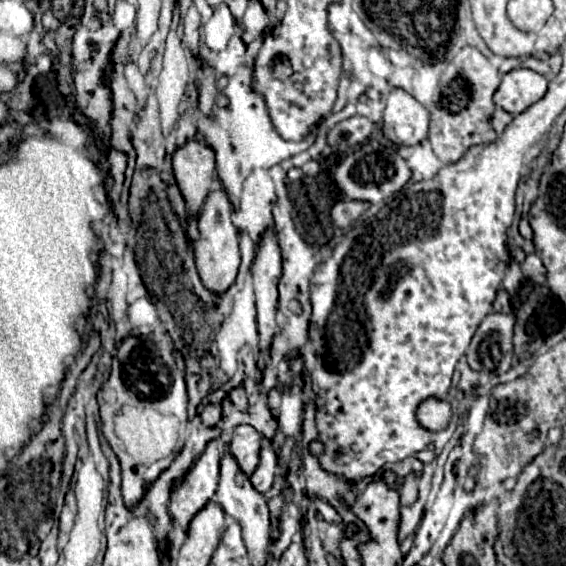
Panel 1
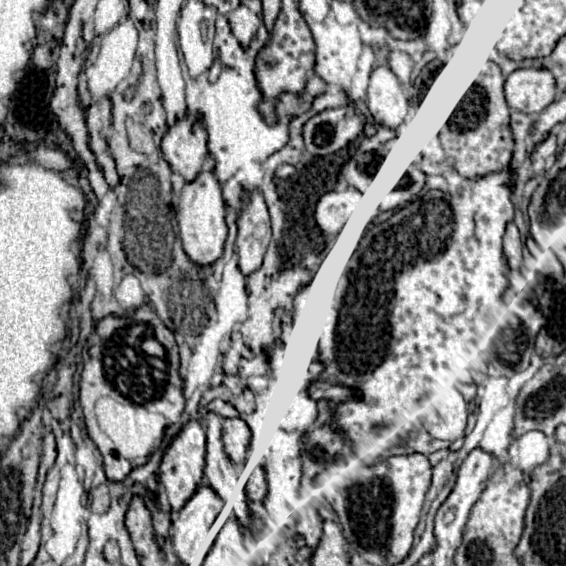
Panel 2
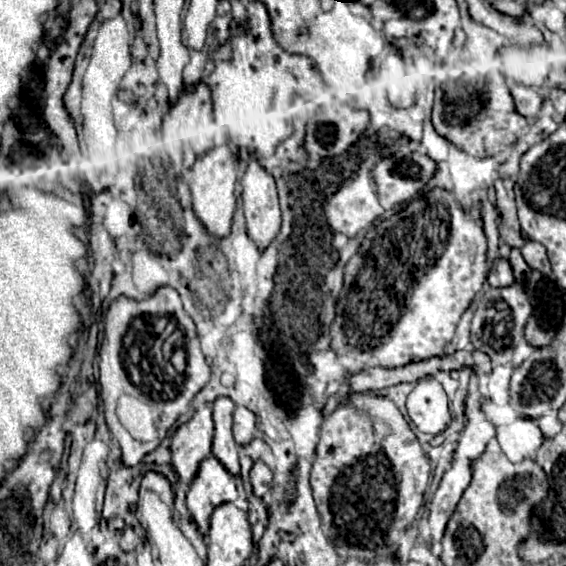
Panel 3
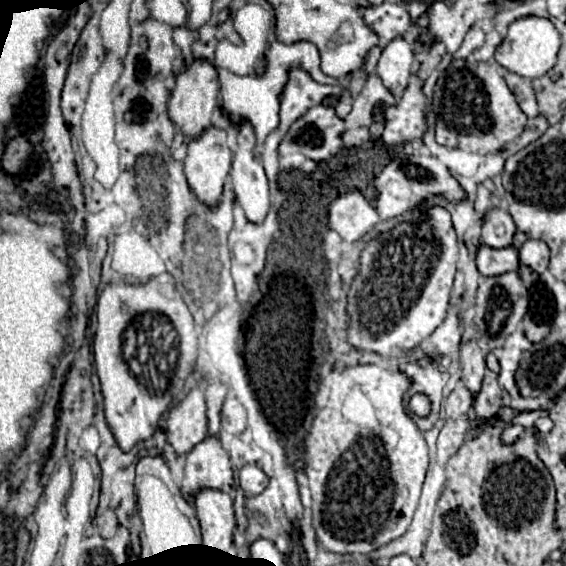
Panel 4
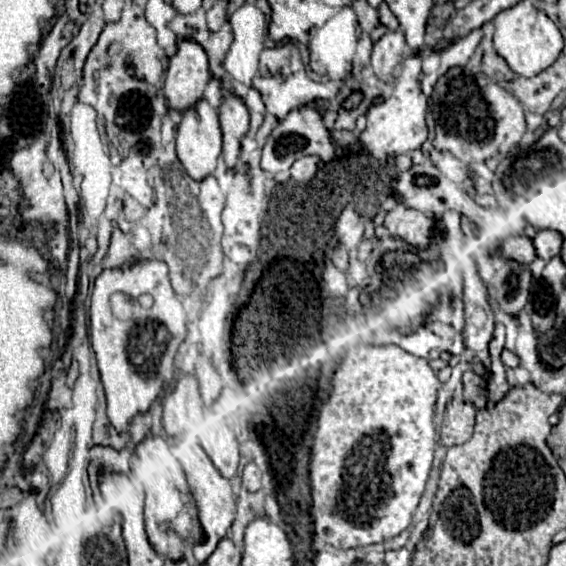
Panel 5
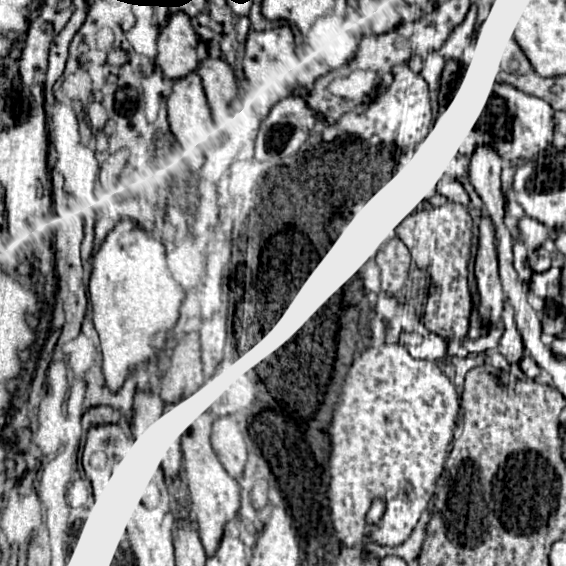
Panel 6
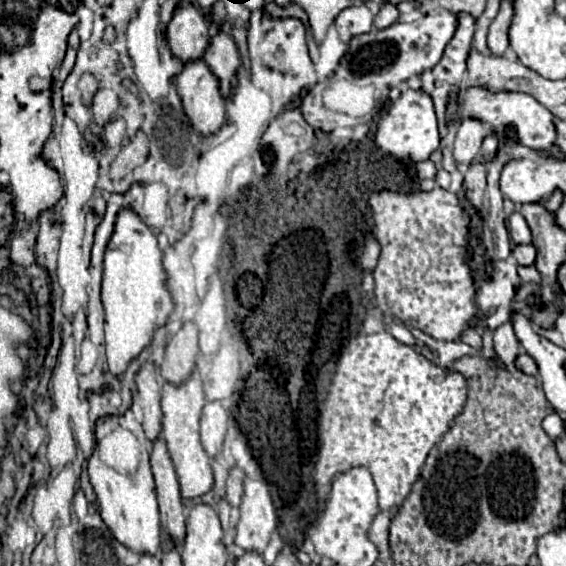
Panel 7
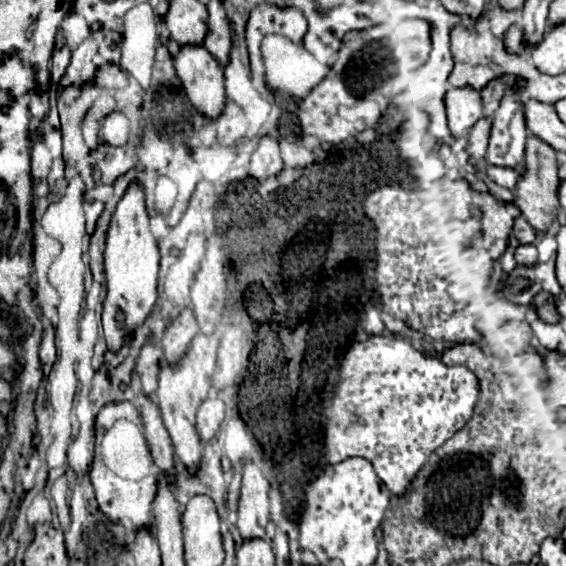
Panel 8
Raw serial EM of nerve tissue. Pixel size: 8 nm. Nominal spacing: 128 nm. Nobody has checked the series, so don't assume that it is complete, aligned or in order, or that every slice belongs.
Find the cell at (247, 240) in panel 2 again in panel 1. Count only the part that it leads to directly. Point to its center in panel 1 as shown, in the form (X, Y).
(267, 270)

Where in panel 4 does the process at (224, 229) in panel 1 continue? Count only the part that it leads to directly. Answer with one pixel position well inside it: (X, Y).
(209, 160)

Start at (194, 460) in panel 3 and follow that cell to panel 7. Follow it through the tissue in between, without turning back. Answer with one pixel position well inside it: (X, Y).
(181, 357)

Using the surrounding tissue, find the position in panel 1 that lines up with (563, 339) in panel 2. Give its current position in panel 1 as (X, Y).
(544, 335)

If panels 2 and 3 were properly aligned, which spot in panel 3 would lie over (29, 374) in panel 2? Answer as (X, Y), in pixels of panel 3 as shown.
(49, 375)

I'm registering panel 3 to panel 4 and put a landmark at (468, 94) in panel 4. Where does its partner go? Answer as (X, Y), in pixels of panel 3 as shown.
(472, 92)

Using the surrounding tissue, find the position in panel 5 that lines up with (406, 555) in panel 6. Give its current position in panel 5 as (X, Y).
(393, 543)

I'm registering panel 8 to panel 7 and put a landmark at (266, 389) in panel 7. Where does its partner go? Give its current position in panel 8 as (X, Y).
(268, 393)

